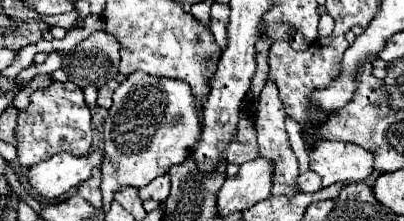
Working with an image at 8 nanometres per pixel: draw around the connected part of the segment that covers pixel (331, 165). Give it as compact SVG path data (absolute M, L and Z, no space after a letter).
M318 141L314 149L308 149L308 157L310 171L320 175L322 187L364 181L374 171L374 155L352 143Z

